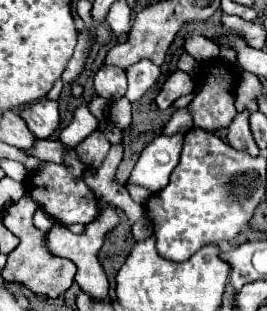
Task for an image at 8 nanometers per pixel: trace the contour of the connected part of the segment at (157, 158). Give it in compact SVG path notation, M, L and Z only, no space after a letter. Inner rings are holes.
M184 132L172 136L156 136L142 152L136 168L130 174L130 180L138 186L148 188L150 192L160 192L180 162Z

